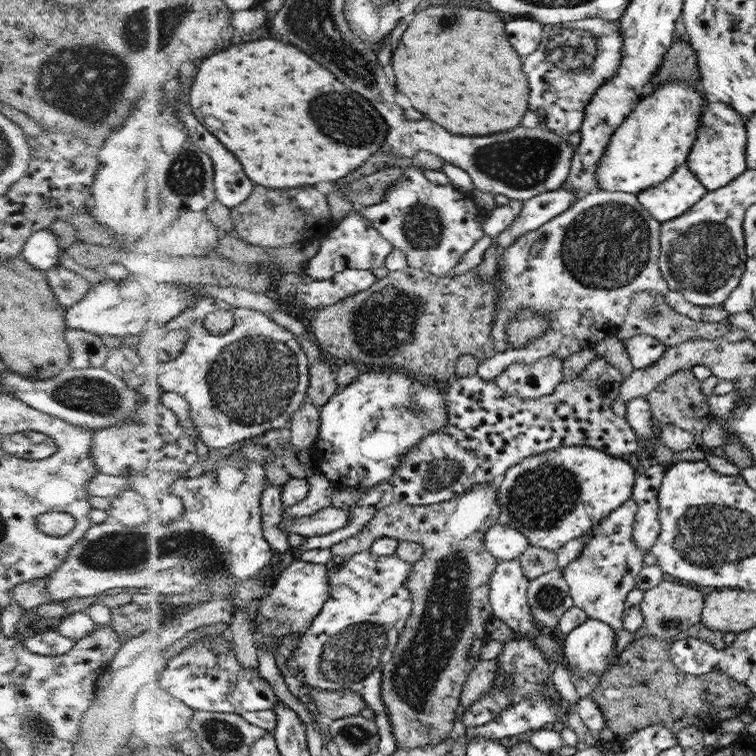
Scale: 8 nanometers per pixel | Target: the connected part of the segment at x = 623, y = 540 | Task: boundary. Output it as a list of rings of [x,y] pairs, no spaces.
[[[628,498],[628,501],[585,534],[584,537],[588,539],[580,556],[560,570],[568,583],[574,606],[584,610],[587,617],[599,619],[614,630],[623,628],[628,594],[635,589],[636,574],[640,574],[644,567],[644,556],[651,554],[651,549],[638,549],[632,537],[637,512],[639,507],[636,506],[636,500]]]

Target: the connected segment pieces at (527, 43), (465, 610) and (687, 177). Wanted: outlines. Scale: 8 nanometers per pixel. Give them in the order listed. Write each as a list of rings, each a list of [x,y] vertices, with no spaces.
[[[512,16],[509,20],[506,26],[508,26],[508,38],[512,38],[512,46],[520,50],[520,56],[534,53],[544,36],[543,25],[534,19],[522,19],[518,16]]]
[[[497,481],[476,484],[459,497],[438,505],[412,506],[396,503],[376,514],[370,526],[356,536],[337,544],[331,549],[333,555],[350,557],[371,550],[380,538],[396,538],[397,541],[417,542],[422,545],[423,556],[413,563],[413,572],[407,580],[407,588],[412,593],[413,610],[406,626],[400,634],[394,659],[385,667],[383,696],[396,738],[396,749],[420,749],[436,745],[450,739],[452,724],[456,720],[456,710],[460,706],[460,692],[470,672],[481,662],[480,653],[490,640],[486,634],[486,624],[492,622],[491,576],[498,560],[486,549],[487,530],[499,522],[500,504],[496,492]]]
[[[680,166],[662,186],[654,186],[637,195],[638,202],[661,223],[683,216],[708,194],[698,176],[686,166]]]

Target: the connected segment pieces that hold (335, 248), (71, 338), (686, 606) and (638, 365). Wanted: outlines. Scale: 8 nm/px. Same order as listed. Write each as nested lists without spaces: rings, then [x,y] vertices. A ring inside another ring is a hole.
[[[356,204],[355,210],[340,226],[333,228],[318,241],[318,249],[307,266],[308,276],[312,276],[314,280],[330,280],[349,269],[376,271],[386,267],[386,260],[394,252],[395,246],[364,216],[366,207],[368,206]]]
[[[67,327],[65,339],[70,347],[70,366],[77,369],[102,367],[109,355],[109,349],[101,336],[88,331]]]
[[[666,580],[644,592],[641,610],[649,635],[662,642],[667,642],[681,631],[691,629],[696,622],[700,623],[700,612],[703,612],[704,606],[704,594],[700,592],[700,588],[682,586],[682,584],[674,584],[673,580]]]
[[[647,334],[624,338],[623,349],[626,350],[630,357],[631,364],[636,370],[649,368],[664,356],[667,346],[662,344],[657,338]]]

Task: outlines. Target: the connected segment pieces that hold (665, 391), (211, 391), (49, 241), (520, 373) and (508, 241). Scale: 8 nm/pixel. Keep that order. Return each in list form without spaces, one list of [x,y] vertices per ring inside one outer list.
[[[680,369],[678,372],[663,380],[650,394],[646,395],[649,410],[652,412],[654,432],[660,433],[666,424],[674,424],[689,433],[700,434],[712,422],[708,397],[702,394],[702,381],[694,376],[692,369]]]
[[[207,297],[207,298],[198,298],[196,306],[188,308],[184,314],[176,316],[174,320],[171,320],[165,330],[169,329],[178,329],[178,328],[188,328],[192,332],[192,341],[190,345],[180,353],[180,357],[176,360],[170,362],[163,361],[161,366],[161,372],[159,376],[157,392],[176,392],[182,394],[186,400],[190,401],[192,406],[192,417],[194,417],[194,423],[200,431],[200,437],[204,439],[204,442],[208,444],[208,448],[230,448],[232,444],[236,442],[244,442],[246,440],[257,438],[266,434],[268,430],[278,430],[286,429],[290,430],[292,426],[292,420],[295,417],[295,414],[300,411],[306,398],[309,396],[309,389],[311,388],[311,366],[310,365],[310,356],[306,354],[306,350],[302,348],[300,340],[296,338],[294,332],[290,332],[288,328],[280,326],[270,313],[265,313],[264,311],[250,309],[250,307],[235,307],[232,303],[226,302],[220,298]]]
[[[50,229],[36,231],[28,237],[19,258],[35,270],[46,271],[59,265],[58,237]]]
[[[544,356],[534,364],[512,364],[504,373],[493,381],[512,396],[526,401],[540,399],[555,391],[564,380],[562,358]]]
[[[560,188],[524,201],[524,206],[522,206],[522,210],[516,216],[514,222],[507,226],[498,237],[494,238],[496,246],[503,250],[507,246],[515,244],[523,234],[540,228],[551,218],[568,210],[577,200],[577,190]]]

